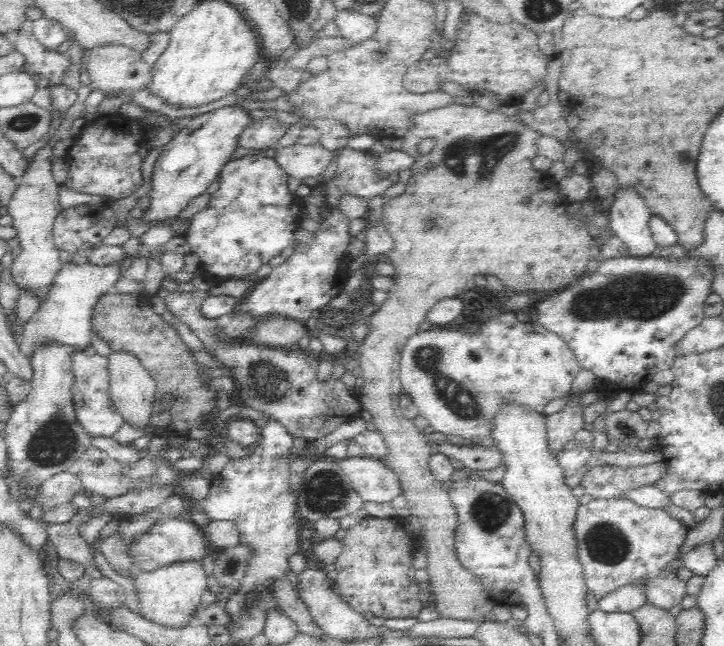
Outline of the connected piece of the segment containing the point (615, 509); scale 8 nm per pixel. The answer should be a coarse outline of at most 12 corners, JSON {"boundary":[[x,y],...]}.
{"boundary":[[622,498],[580,505],[578,557],[594,602],[639,586],[664,611],[689,528]]}

